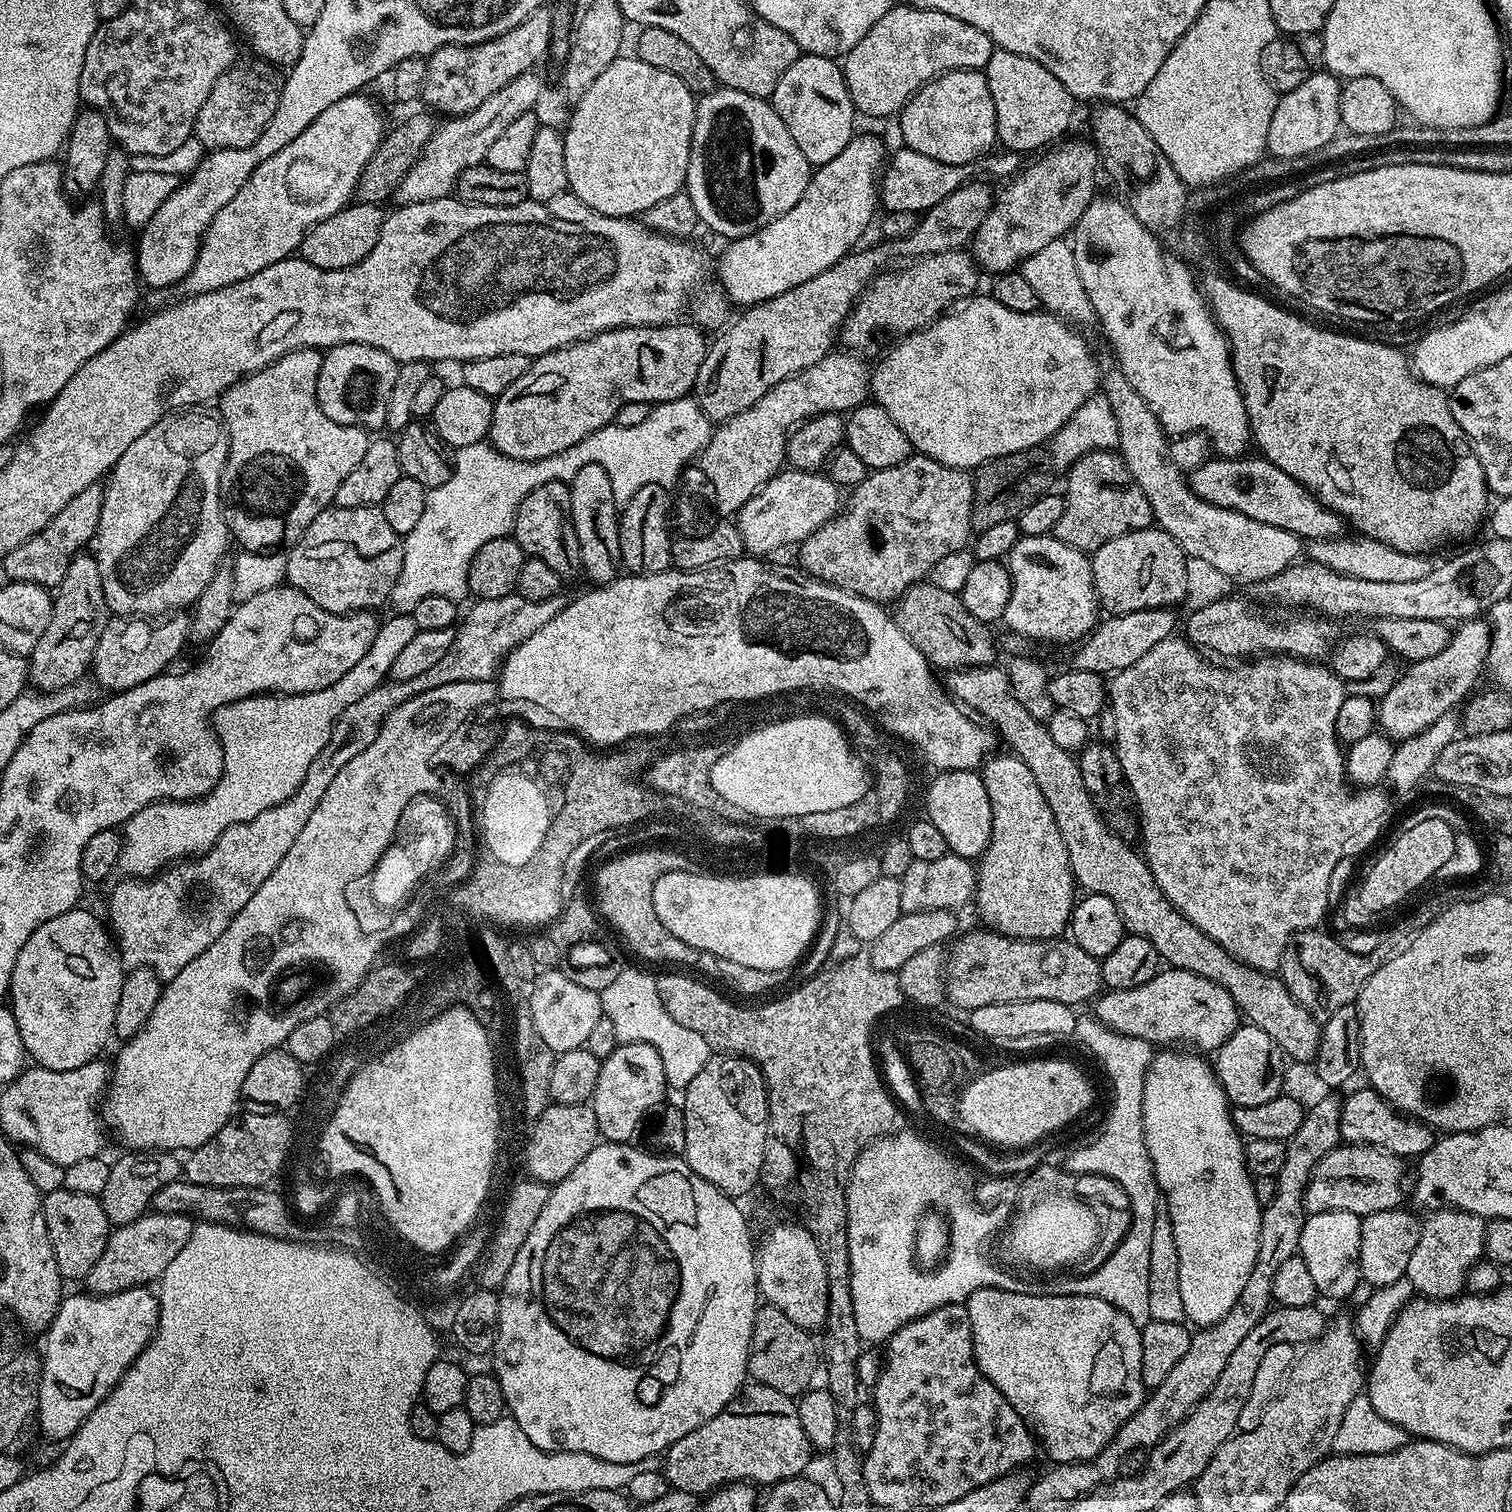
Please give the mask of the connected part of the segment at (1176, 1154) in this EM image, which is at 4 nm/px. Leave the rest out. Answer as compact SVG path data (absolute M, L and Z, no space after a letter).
M1160 1050L1153 1055L1152 1065L1144 1079L1144 1097L1142 1098L1142 1122L1144 1123L1144 1137L1146 1150L1152 1159L1156 1184L1160 1188L1162 1198L1170 1214L1170 1226L1174 1230L1174 1246L1178 1246L1178 1290L1182 1290L1182 1306L1184 1315L1196 1326L1208 1328L1214 1322L1226 1318L1238 1302L1238 1294L1242 1294L1242 1286L1246 1286L1246 1278L1250 1278L1250 1270L1254 1270L1254 1262L1258 1258L1258 1242L1260 1241L1260 1213L1262 1211L1258 1198L1255 1197L1253 1175L1248 1171L1248 1163L1244 1157L1245 1141L1236 1131L1236 1123L1232 1120L1232 1108L1228 1103L1228 1096L1216 1080L1213 1065L1208 1064L1203 1055L1193 1054L1188 1050Z

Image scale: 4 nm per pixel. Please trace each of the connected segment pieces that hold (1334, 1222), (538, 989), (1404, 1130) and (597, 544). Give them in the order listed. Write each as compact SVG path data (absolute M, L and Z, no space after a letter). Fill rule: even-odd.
M1323 1212L1305 1219L1300 1235L1299 1256L1306 1262L1321 1297L1344 1300L1362 1284L1359 1266L1361 1217L1349 1212Z
M544 970L530 984L532 993L528 996L526 1007L542 1042L557 1054L587 1045L590 1030L602 1015L600 993L578 986L564 970Z
M1370 1086L1363 1087L1343 1097L1340 1106L1340 1134L1347 1143L1384 1148L1401 1158L1418 1158L1430 1150L1434 1143L1434 1132L1429 1125L1393 1108Z
M582 466L570 481L570 514L574 534L578 534L578 550L583 575L592 579L593 585L608 584L616 579L622 568L620 559L620 512L610 486L610 474L602 466Z

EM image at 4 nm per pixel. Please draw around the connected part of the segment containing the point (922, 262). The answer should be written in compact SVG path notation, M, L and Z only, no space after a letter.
M967 251L921 256L909 264L912 265L901 272L881 271L868 285L840 330L838 340L845 349L860 350L856 348L862 347L879 328L886 327L891 320L900 324L901 333L919 332L932 321L940 319L959 300L967 300L977 295L976 283L979 282L981 273L977 269L976 261Z

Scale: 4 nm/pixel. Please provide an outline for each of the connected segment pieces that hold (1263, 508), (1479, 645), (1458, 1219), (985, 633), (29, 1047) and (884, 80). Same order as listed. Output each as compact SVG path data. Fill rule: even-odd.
M1207 458L1198 467L1187 473L1188 488L1202 502L1210 502L1210 506L1218 506L1226 510L1234 510L1238 514L1246 514L1246 518L1254 518L1258 522L1266 522L1266 526L1278 526L1278 530L1290 530L1290 534L1303 538L1305 541L1316 539L1334 539L1343 537L1346 521L1338 513L1332 512L1306 486L1302 486L1286 470L1278 470L1269 460L1255 458Z
M1484 618L1465 620L1457 628L1459 629L1453 631L1446 648L1441 653L1432 658L1413 661L1408 666L1409 669L1395 679L1389 692L1385 696L1379 697L1378 728L1384 735L1392 737L1393 741L1399 742L1417 736L1422 730L1434 726L1434 722L1438 722L1438 718L1449 715L1455 704L1456 707L1463 705L1477 687L1475 684L1481 674L1485 673L1492 638L1489 621Z
M1447 1206L1433 1211L1429 1216L1432 1217L1428 1221L1425 1219L1421 1223L1418 1244L1410 1257L1406 1279L1411 1282L1413 1289L1421 1297L1430 1300L1450 1300L1465 1291L1468 1271L1475 1264L1485 1259L1484 1226L1486 1220L1483 1216L1475 1216L1469 1212L1461 1212L1458 1208L1449 1208Z
M931 582L918 583L907 588L904 595L895 601L894 619L902 634L906 634L906 638L910 638L910 642L918 646L928 663L937 669L986 667L997 663L993 629L974 618L974 614L966 610L966 606L955 592L938 590L938 586Z
M84 906L74 907L66 914L58 914L58 918L50 918L50 922L42 922L42 926L38 926L38 930L34 930L34 934L30 934L30 938L26 938L26 946L22 946L22 950L18 954L18 962L14 962L10 1007L18 1022L18 1034L22 1034L27 1059L33 1065L50 1070L74 1070L78 1066L86 1066L91 1060L97 1059L101 1055L100 1051L107 1046L108 1039L110 1041L113 1039L114 1014L118 1010L118 998L122 998L122 982L126 975L126 969L120 960L120 949L116 947L105 921L101 920L94 913L87 912Z
M892 8L843 57L842 67L850 98L864 116L895 117L927 80L954 70L982 70L990 62L994 45L978 26L962 22L933 8Z

